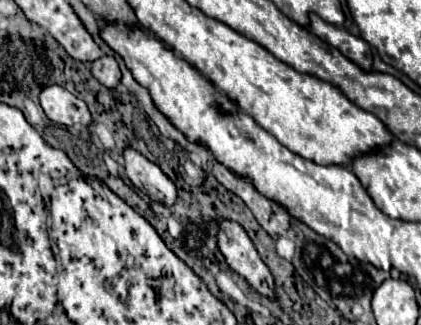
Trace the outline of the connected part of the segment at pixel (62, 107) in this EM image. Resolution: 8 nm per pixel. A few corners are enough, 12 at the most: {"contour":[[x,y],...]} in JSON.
{"contour":[[57,84],[39,94],[45,116],[61,126],[91,122],[85,102]]}

